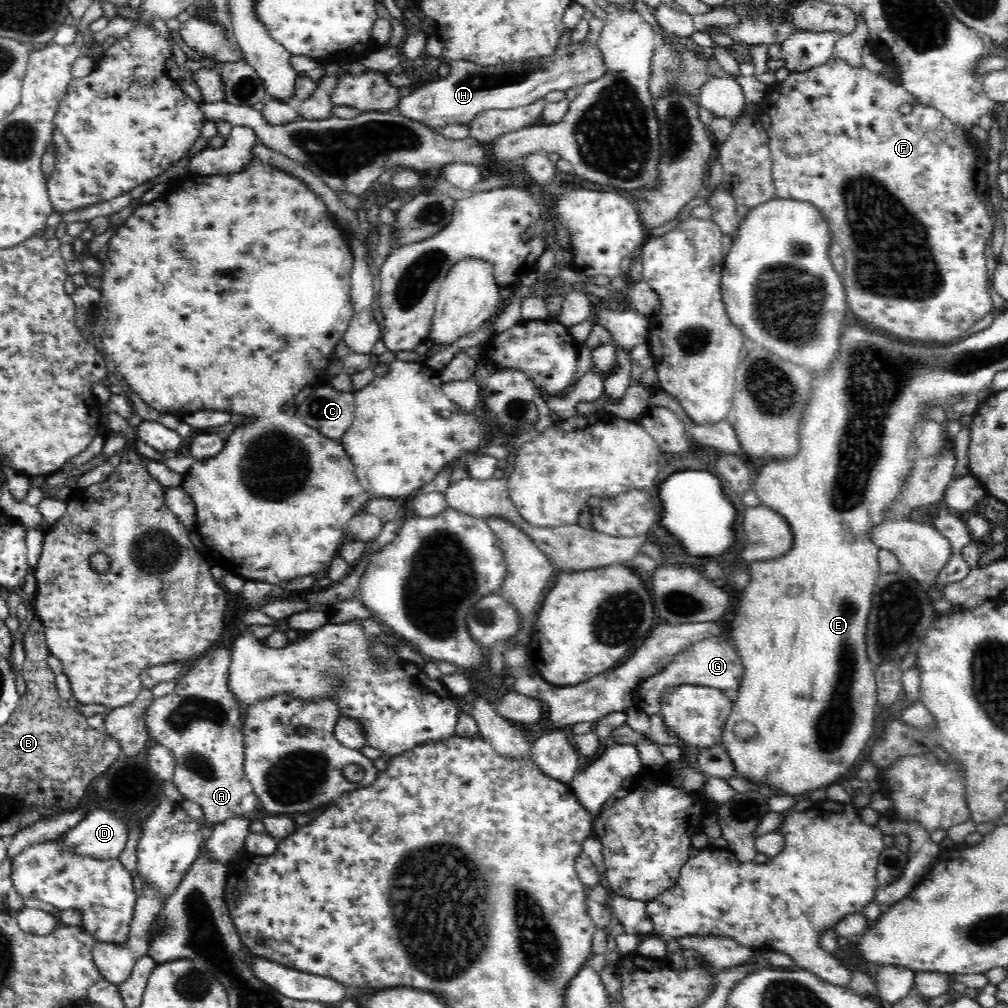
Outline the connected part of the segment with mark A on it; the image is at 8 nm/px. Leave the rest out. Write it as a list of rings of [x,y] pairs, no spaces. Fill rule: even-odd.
[[[214,646],[207,653],[204,653],[202,656],[198,657],[198,662],[194,664],[194,667],[190,668],[184,675],[181,675],[176,680],[176,688],[171,693],[161,698],[156,698],[152,704],[149,704],[149,707],[146,709],[145,714],[145,723],[147,724],[147,731],[149,738],[156,740],[157,744],[161,744],[164,748],[167,748],[172,755],[174,755],[174,761],[176,761],[176,770],[173,774],[173,783],[182,794],[184,799],[191,800],[196,804],[199,804],[204,811],[204,820],[210,822],[210,824],[219,825],[222,824],[225,820],[235,816],[247,815],[254,810],[256,802],[258,802],[258,795],[254,792],[251,782],[246,778],[244,771],[245,764],[245,744],[244,744],[244,731],[243,731],[243,717],[244,710],[240,707],[240,703],[235,698],[235,695],[231,692],[230,689],[230,676],[229,668],[232,663],[231,649],[225,648],[224,646],[218,647]]]

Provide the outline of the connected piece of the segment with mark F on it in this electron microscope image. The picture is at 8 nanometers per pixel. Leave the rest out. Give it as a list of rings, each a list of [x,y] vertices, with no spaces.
[[[832,56],[826,64],[806,72],[789,73],[786,80],[770,84],[766,96],[760,103],[760,113],[768,114],[771,118],[771,127],[767,133],[776,196],[780,199],[808,201],[826,219],[832,242],[838,243],[844,251],[845,270],[841,278],[852,312],[880,334],[893,336],[900,341],[912,344],[946,344],[956,341],[964,330],[982,320],[992,308],[992,299],[987,288],[988,272],[984,251],[986,240],[992,236],[994,230],[994,221],[989,210],[991,190],[988,185],[988,166],[982,144],[972,138],[970,132],[953,123],[936,108],[915,105],[908,114],[898,111],[902,104],[915,103],[916,98],[900,83],[888,80],[864,66],[850,66],[847,62]]]

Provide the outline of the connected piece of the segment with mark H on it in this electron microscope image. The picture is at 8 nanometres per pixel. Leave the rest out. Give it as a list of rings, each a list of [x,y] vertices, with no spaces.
[[[590,35],[577,44],[558,45],[551,55],[536,57],[529,61],[514,61],[495,64],[494,66],[484,66],[470,61],[457,60],[451,61],[450,64],[451,69],[445,78],[435,77],[428,83],[414,87],[408,96],[402,95],[400,102],[398,102],[398,112],[402,113],[402,116],[425,124],[432,129],[456,123],[469,126],[470,122],[476,118],[476,114],[480,114],[484,110],[492,108],[506,110],[508,108],[526,106],[536,102],[538,98],[544,98],[550,92],[556,92],[556,90],[566,92],[568,88],[574,88],[574,86],[578,88],[586,86],[588,82],[598,80],[598,78],[602,78],[608,72],[608,65],[604,61],[602,51],[596,45],[596,38]]]

